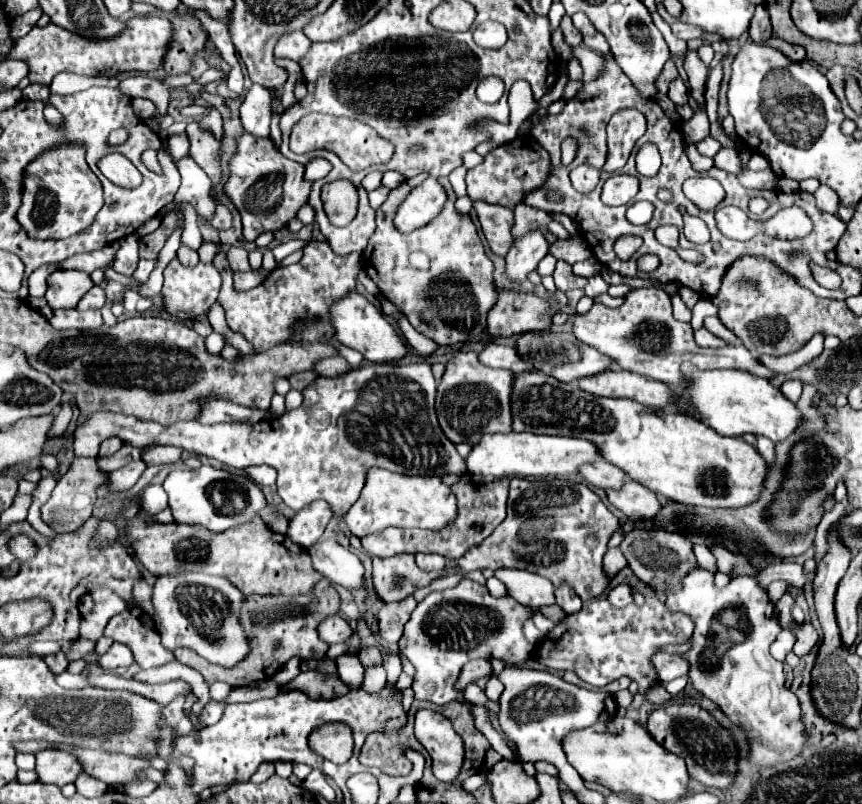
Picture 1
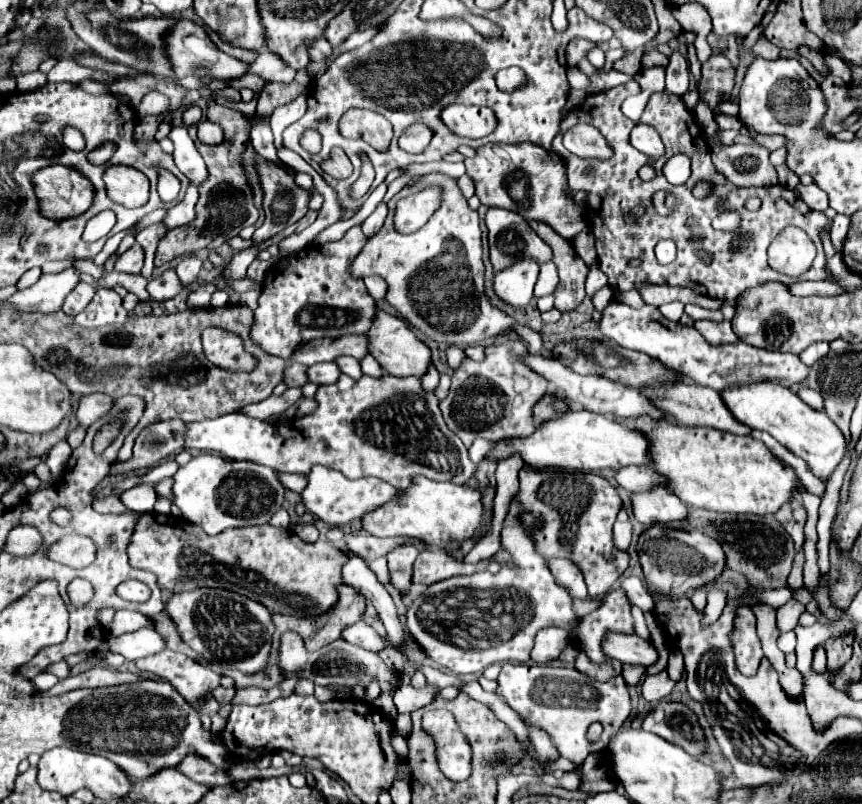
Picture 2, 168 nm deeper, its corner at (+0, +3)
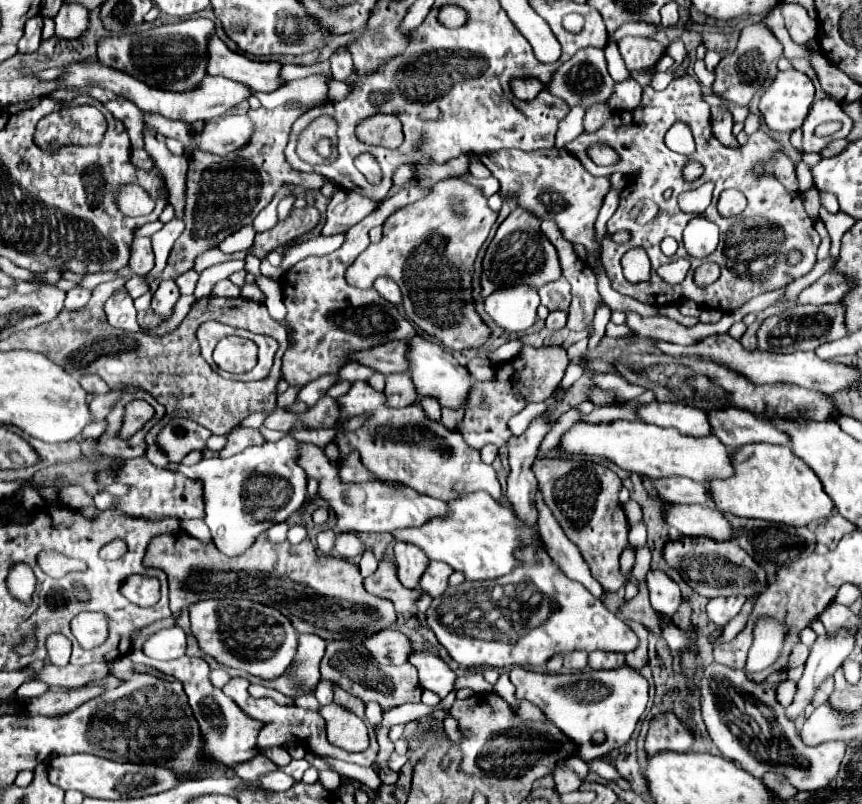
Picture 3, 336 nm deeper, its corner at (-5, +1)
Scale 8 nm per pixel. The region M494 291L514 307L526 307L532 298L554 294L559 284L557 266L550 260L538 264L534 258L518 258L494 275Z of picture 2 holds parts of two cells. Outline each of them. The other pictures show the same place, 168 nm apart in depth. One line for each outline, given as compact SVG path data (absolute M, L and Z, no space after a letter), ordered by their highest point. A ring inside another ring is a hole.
M518 258L494 275L494 291L501 300L514 307L526 307L534 298L534 286L540 264L534 258Z
M550 260L540 264L538 279L534 286L534 296L540 298L544 295L554 294L558 284L559 276L554 261Z

